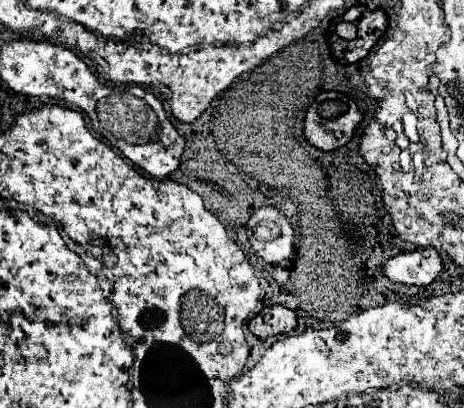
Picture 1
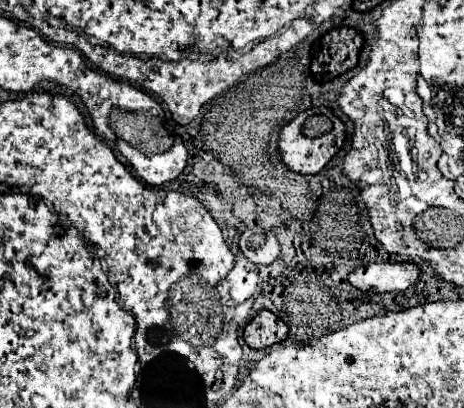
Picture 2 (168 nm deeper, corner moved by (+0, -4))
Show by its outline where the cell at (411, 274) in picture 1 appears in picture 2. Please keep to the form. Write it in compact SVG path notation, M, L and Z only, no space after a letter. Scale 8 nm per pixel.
M368 263L350 273L348 281L362 291L404 291L420 279L420 267L416 263Z

